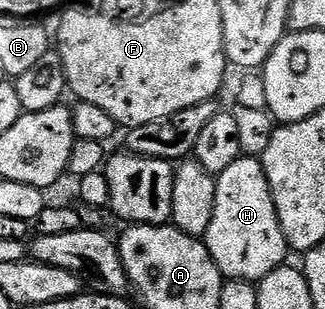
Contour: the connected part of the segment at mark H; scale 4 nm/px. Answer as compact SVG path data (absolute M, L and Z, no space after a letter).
M241 156L233 160L233 164L216 177L215 187L217 200L213 220L205 235L211 259L224 279L236 278L258 284L262 278L269 276L269 272L284 265L289 255L262 161L255 156Z

